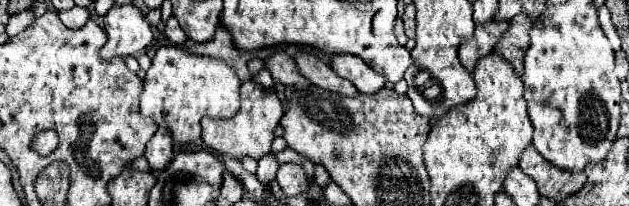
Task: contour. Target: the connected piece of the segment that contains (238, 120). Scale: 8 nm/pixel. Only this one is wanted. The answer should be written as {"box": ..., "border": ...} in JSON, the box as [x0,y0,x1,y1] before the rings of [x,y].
{"box":[202,79,284,159],"border":[[[248,79],[242,83],[240,89],[240,111],[226,121],[216,121],[212,117],[202,119],[202,141],[206,147],[214,149],[216,153],[226,153],[234,159],[240,159],[244,155],[260,159],[262,155],[270,153],[270,145],[274,139],[274,129],[280,123],[284,113],[282,101],[274,91],[266,91],[260,83],[254,79]]]}

